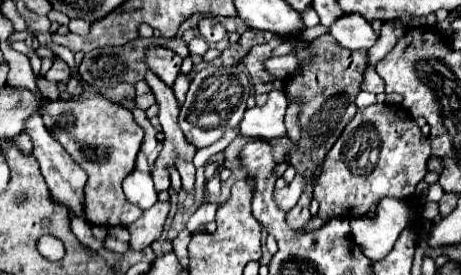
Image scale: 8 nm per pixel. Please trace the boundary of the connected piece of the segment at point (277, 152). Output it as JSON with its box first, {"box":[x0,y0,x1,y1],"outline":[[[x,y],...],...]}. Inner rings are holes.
{"box":[272,33,366,231],"outline":[[[327,33],[311,43],[316,51],[316,57],[312,61],[306,61],[302,67],[302,73],[286,79],[286,89],[288,95],[294,99],[302,99],[302,113],[300,113],[300,123],[302,123],[302,139],[298,145],[294,145],[288,137],[282,139],[272,139],[272,151],[276,161],[284,161],[286,149],[292,149],[292,165],[296,167],[298,173],[308,175],[308,185],[306,191],[302,193],[300,201],[296,203],[294,209],[288,211],[286,221],[294,231],[304,231],[306,223],[310,221],[310,201],[312,201],[312,177],[314,171],[322,165],[326,153],[332,149],[336,143],[338,135],[344,131],[344,127],[350,123],[350,117],[356,115],[356,105],[354,99],[360,93],[360,83],[362,75],[366,71],[366,51],[348,51],[342,49],[334,38]]]}

